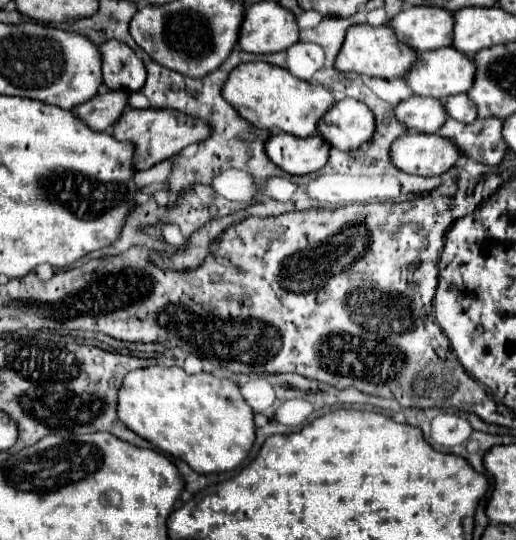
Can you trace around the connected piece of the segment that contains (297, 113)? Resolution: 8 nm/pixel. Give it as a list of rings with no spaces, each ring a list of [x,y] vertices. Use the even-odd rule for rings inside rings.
[[[248,62],[236,66],[224,84],[224,98],[254,126],[282,130],[300,138],[314,134],[324,112],[328,112],[328,108],[336,102],[326,86],[304,82],[292,76],[286,68],[268,62]]]

